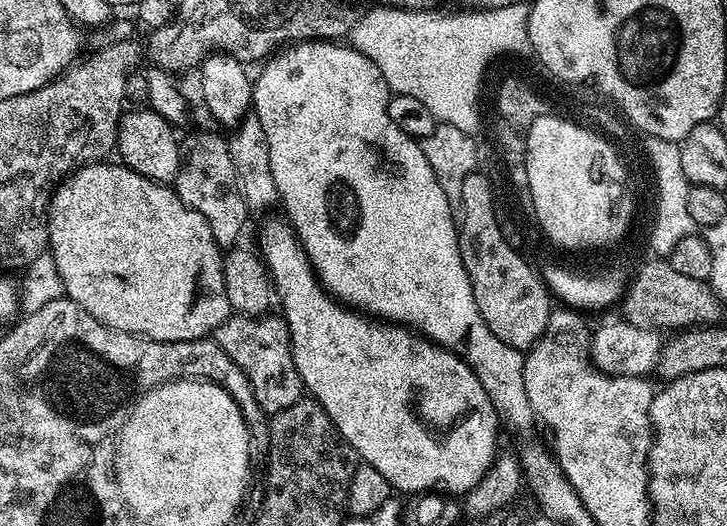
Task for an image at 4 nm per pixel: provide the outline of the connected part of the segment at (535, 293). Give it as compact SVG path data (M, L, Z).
M477 170L466 174L466 182L462 182L462 198L458 202L458 235L462 262L468 271L468 277L474 290L474 298L484 321L498 338L515 348L527 350L544 335L548 320L554 311L554 300L549 293L541 273L532 269L524 261L523 251L515 248L503 236L496 216L496 196L493 185L483 171Z

